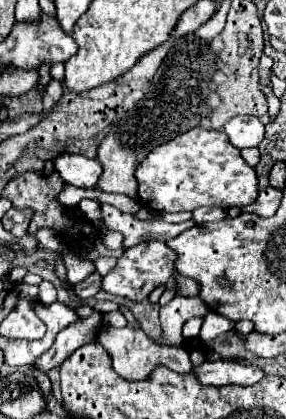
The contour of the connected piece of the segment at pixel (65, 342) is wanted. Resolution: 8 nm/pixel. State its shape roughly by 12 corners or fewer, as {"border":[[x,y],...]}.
{"border":[[99,311],[57,335],[33,363],[43,373],[59,367],[75,349],[91,343],[101,325]]}

